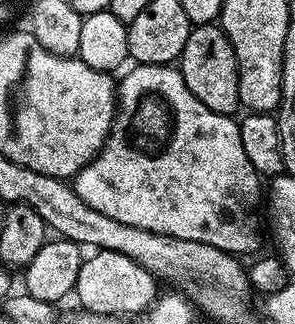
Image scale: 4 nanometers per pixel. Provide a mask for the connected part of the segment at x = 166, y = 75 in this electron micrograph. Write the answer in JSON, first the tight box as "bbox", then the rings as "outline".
{"bbox":[74,64,262,258],"outline":[[[136,64],[132,66],[132,69],[130,68],[123,73],[125,76],[119,77],[118,80],[116,119],[112,121],[112,132],[108,135],[103,150],[74,177],[74,187],[78,198],[82,198],[86,206],[94,206],[94,210],[106,214],[109,218],[114,218],[114,222],[126,222],[126,226],[138,226],[142,230],[150,230],[174,238],[186,238],[190,242],[206,242],[206,246],[214,246],[223,252],[231,252],[237,258],[244,258],[247,252],[259,253],[261,251],[262,188],[260,192],[260,183],[262,183],[262,177],[250,162],[250,158],[246,158],[239,123],[232,116],[223,116],[202,106],[202,102],[198,102],[198,98],[190,94],[190,86],[186,86],[179,67],[167,64]]]}

